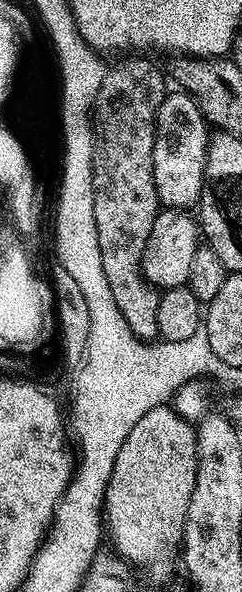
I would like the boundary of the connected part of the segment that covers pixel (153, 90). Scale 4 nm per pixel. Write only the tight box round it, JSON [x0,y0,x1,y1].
[92,58,166,342]

